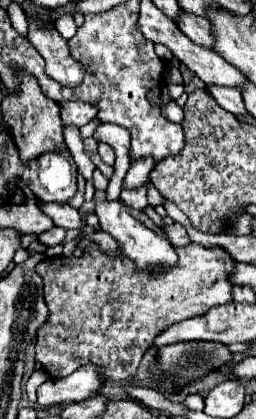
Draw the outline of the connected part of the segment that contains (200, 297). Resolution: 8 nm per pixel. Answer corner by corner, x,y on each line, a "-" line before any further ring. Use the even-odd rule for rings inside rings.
96,242
86,246
80,258
44,258
36,266
36,272
44,280
44,300
50,310
48,322
38,330
36,336
36,360
42,364
42,368
50,376
62,378
70,376
74,370
78,370
78,366
94,364
106,370
106,378
116,382
128,380
136,374
144,352
152,346
154,338
162,330
186,318
202,316
206,310
218,304
232,302
234,284
230,284
226,276
232,272
234,260
228,252
222,248
204,248
192,242
174,250
178,250
178,266
174,266
174,270
166,270
162,278
142,274
142,270
138,270
138,266
134,266
134,262
130,262
120,248
114,252
104,252

